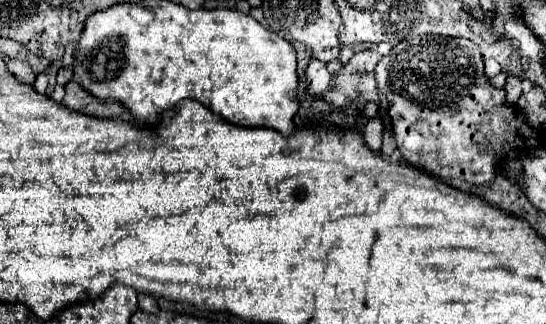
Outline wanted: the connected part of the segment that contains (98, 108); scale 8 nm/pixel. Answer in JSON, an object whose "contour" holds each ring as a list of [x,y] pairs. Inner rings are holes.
{"contour":[[[71,80],[67,84],[67,92],[65,98],[61,100],[63,106],[67,106],[69,110],[87,114],[87,116],[97,116],[97,118],[113,118],[113,120],[131,120],[131,114],[117,102],[109,102],[103,104],[97,98],[89,96],[89,92],[85,92],[85,88],[81,88],[79,82]]]}

